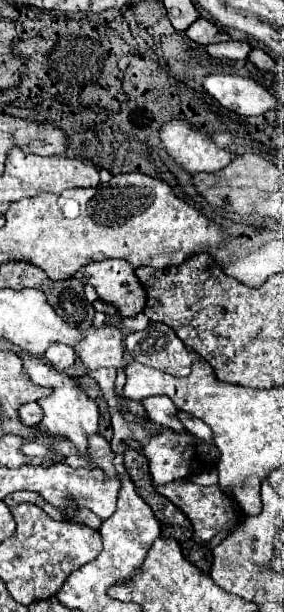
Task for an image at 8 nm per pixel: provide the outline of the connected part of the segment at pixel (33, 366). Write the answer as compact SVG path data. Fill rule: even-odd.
M21 352L21 358L23 358L23 364L25 364L25 370L29 374L29 378L39 384L39 386L51 386L53 388L53 394L39 400L37 404L43 408L43 420L37 424L37 428L41 432L47 432L51 436L61 436L61 438L69 438L79 456L87 458L87 446L89 446L89 438L97 434L97 420L99 420L99 410L97 410L97 404L83 392L79 392L75 380L63 372L57 372L55 368L47 366L43 360L31 356L31 354L25 354Z

